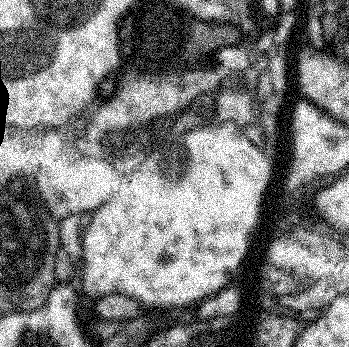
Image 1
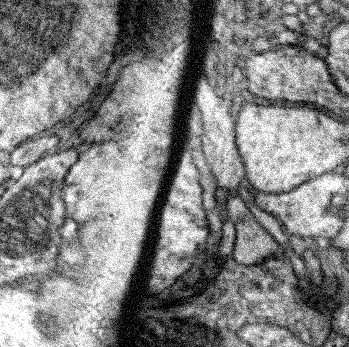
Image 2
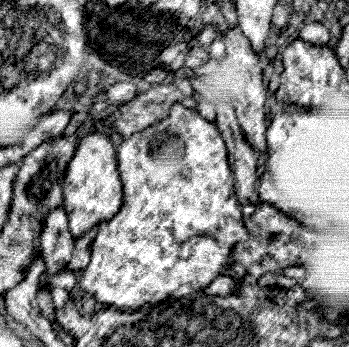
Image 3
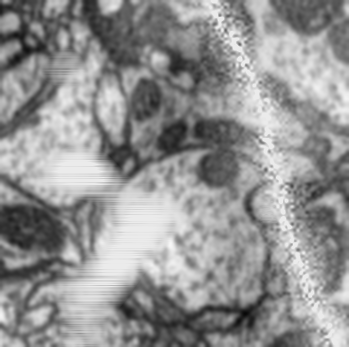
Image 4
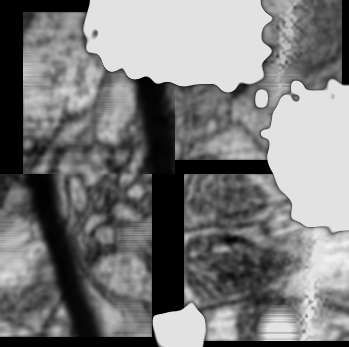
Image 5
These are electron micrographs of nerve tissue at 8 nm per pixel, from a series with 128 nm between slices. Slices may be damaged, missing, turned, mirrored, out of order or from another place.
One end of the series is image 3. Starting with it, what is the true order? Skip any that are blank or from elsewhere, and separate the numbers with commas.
3, 2, 1, 4, 5

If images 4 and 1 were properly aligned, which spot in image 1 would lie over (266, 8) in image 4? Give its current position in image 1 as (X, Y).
(106, 15)

